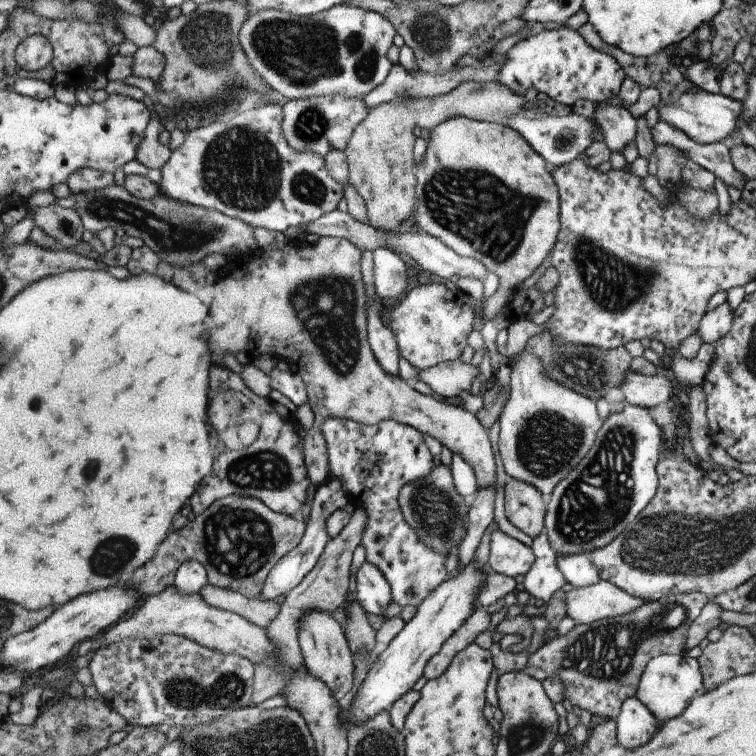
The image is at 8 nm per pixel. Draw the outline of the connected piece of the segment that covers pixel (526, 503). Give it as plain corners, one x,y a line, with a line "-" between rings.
507,478
503,488
507,520
529,538
539,536
541,528
545,526
547,514
547,506
541,500
541,492
535,486
515,478

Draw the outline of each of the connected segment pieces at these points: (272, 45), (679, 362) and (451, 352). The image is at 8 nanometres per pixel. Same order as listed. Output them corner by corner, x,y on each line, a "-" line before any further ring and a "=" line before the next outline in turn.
343,4
309,18
283,10
263,10
243,26
241,44
267,86
289,100
335,94
363,98
389,78
395,64
387,58
387,52
395,34
399,34
397,28
383,14
=
701,344
699,352
691,358
685,360
679,352
671,358
671,372
675,380
681,386
701,386
705,380
705,374
713,362
713,344
=
433,280
433,284
413,284
403,302
395,306
391,314
391,328
399,340
401,356
419,372
435,368
439,364
457,362
467,348
469,334
475,326
475,310
463,302
449,282

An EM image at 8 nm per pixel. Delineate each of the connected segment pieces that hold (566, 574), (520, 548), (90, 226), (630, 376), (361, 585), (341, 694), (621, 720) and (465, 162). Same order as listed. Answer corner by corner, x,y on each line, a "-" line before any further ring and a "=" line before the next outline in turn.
587,554
557,556
555,562
557,562
557,568
561,570
563,578
567,580
567,584
571,584
575,588
587,588
601,580
=
499,530
491,534
491,556
487,564
497,574
521,580
529,572
533,562
535,562
535,554
531,548
501,534
=
113,184
111,188
103,188
101,192
75,194
75,200
77,200
75,210
81,212
85,230
97,234
111,226
117,234
141,238
165,262
171,262
175,266
185,266
185,268
197,266
211,252
225,254
225,250
229,248
235,248
243,254
257,248
253,226
247,224
245,220
209,208
201,208
195,204
169,200
163,192
153,200
141,200
133,196
125,184
123,186
=
627,370
627,374
623,376
617,388
623,392
625,404
641,406
641,408
651,408
661,402
669,402
671,398
671,384
661,372
657,372
655,376
645,376
=
365,562
359,568
359,572
357,572
357,598
361,600
367,614
387,620
385,612
391,606
391,602
395,602
395,596
393,596
393,586
389,584
383,570
379,570
379,566
=
313,610
305,614
301,622
301,648
303,648
303,658
307,660
305,666
315,678
325,680
329,688
333,688
335,698
343,700
355,690
355,652
351,650
351,642
347,638
345,626
341,622
341,614
331,614
323,610
=
635,696
625,700
617,722
617,744
623,748
639,748
655,734
655,716
=
451,118
429,132
425,160
417,166
417,176
419,226
427,234
441,238
461,256
481,260
497,276
499,288
483,306
485,322
493,320
515,288
533,274
539,262
549,254
551,246
557,244
561,222
557,220
557,184
553,184
553,176
549,176
543,160
527,146
517,130
473,118

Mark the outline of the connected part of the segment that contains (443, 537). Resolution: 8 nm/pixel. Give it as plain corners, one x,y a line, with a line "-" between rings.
441,460
437,462
439,466
435,468
435,472
431,472
431,476
427,476
425,480
413,480
411,484
407,484
399,500
407,522
411,524
411,528
415,528
419,538
427,546
431,546
431,550
449,556
461,552
461,544
469,534
469,520
473,508
465,502
463,494
459,492
453,468
449,464
441,464

